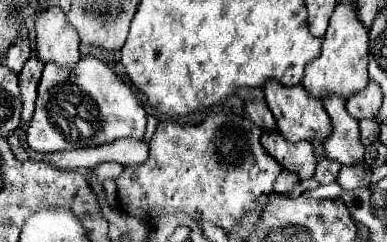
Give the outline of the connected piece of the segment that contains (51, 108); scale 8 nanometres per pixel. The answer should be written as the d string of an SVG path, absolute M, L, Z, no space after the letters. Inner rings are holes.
M86 56L74 66L72 74L64 72L66 70L58 70L54 64L44 66L36 110L26 138L34 152L48 154L58 150L94 148L112 144L118 138L142 140L146 132L146 112L136 94L104 62Z

